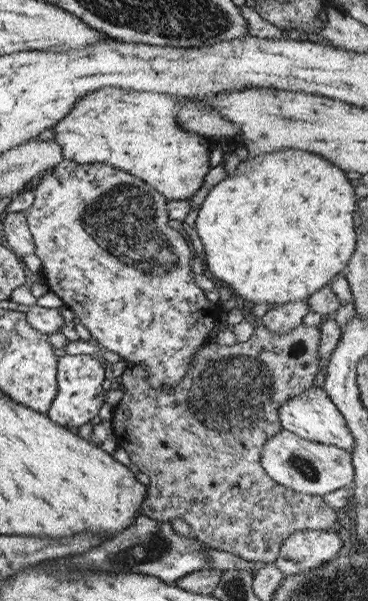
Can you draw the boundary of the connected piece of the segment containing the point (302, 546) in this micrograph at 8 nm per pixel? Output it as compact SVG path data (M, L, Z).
M304 530L292 533L281 543L274 562L283 576L303 573L321 567L343 550L339 533L328 530Z

